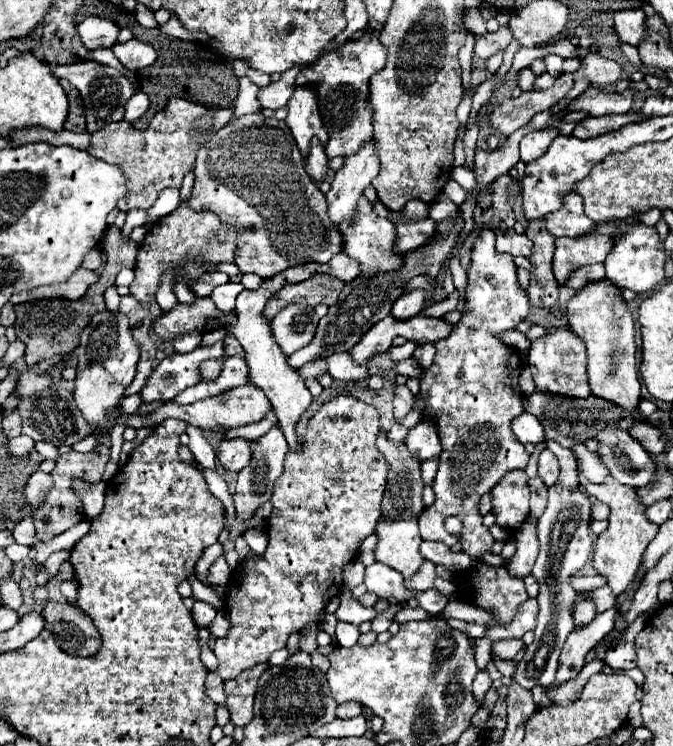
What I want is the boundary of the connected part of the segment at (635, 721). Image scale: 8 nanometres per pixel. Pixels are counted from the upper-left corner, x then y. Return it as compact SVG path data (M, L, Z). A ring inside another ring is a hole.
M635 701L633 705L631 705L630 707L627 721L628 721L628 724L632 726L633 728L638 728L643 725L640 709L641 709L640 701Z

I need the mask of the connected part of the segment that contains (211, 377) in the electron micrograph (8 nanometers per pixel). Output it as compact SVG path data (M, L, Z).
M207 359L205 363L201 363L200 372L202 377L202 382L215 381L223 369L223 363L225 359Z

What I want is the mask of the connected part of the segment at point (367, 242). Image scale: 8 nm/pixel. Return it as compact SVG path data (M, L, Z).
M361 197L357 201L357 211L355 211L353 219L349 219L349 223L341 223L339 229L345 237L343 253L361 263L361 275L369 277L377 271L393 271L395 267L401 267L401 255L393 251L395 227L393 227L391 221L381 219L381 217L375 215L375 211L371 209L371 203L367 201L367 197Z

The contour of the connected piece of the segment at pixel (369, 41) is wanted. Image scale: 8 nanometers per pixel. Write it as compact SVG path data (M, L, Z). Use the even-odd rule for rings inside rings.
M369 23L369 29L359 41L345 41L341 47L323 55L315 65L301 69L295 79L295 87L311 85L317 91L317 103L323 125L329 133L327 157L347 157L359 151L359 147L373 135L373 109L369 107L369 79L381 71L387 61L387 51L379 41L379 23Z

